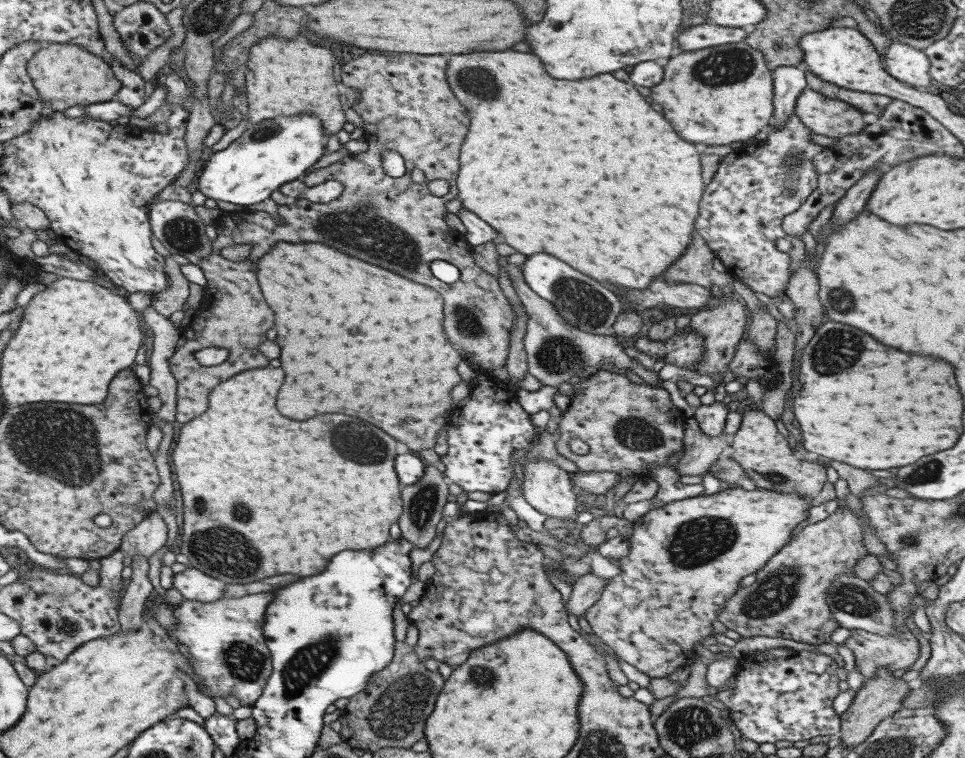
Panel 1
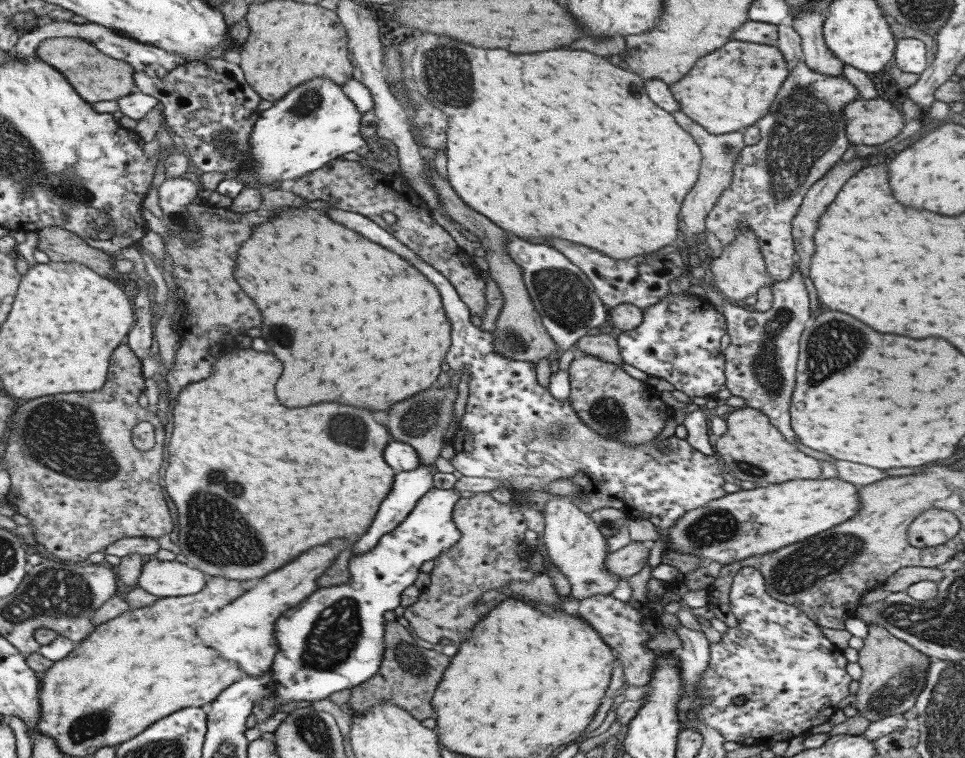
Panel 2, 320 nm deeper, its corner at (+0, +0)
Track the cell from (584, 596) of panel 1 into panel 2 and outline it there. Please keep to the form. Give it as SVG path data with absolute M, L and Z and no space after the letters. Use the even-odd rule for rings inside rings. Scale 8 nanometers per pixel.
M630 541L627 546L608 553L603 566L620 579L637 574L648 562L650 544L644 543L643 546L643 543Z

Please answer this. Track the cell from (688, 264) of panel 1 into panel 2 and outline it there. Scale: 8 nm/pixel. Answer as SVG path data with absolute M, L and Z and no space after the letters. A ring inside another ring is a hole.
M677 110L675 114L673 114L673 118L677 120L677 124L679 124L685 132L689 132L689 134L693 136L693 140L697 142L700 152L700 167L697 180L695 184L693 184L693 188L689 190L689 194L685 196L685 200L683 200L683 204L681 204L681 212L679 212L679 216L677 216L677 226L679 232L681 232L681 238L683 238L685 246L691 248L691 246L693 246L693 240L695 240L694 234L705 230L704 220L707 213L713 208L713 205L717 202L721 193L731 184L732 166L742 152L744 144L742 141L742 132L740 131L712 135L704 128L701 128L701 126L693 124L693 120L689 120L687 116L683 116L683 114Z

